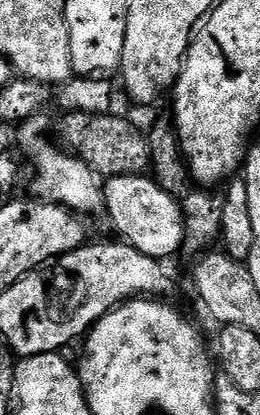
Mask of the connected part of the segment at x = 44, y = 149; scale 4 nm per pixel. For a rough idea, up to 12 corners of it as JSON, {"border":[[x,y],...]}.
{"border":[[50,120],[18,128],[36,177],[31,195],[77,214],[104,202],[101,181],[79,156],[43,140]]}

